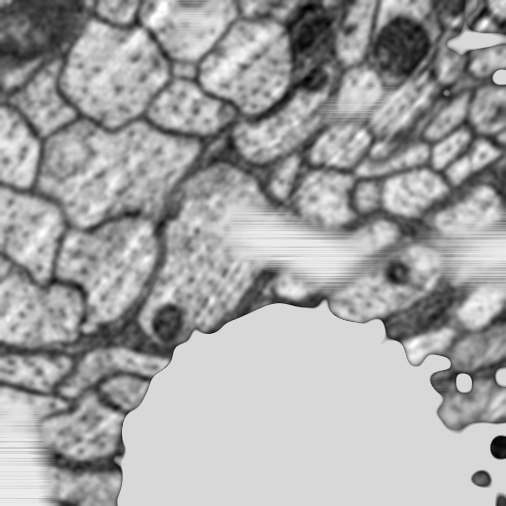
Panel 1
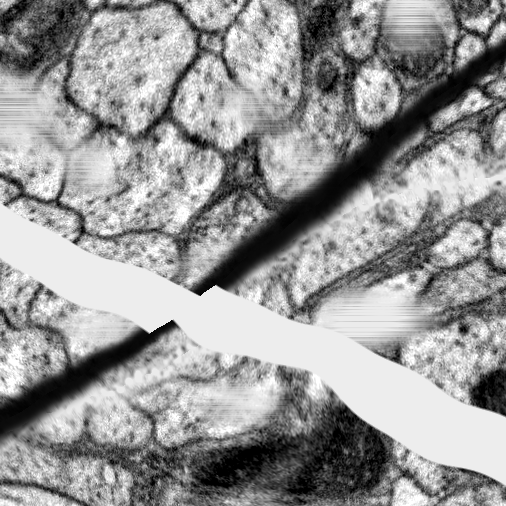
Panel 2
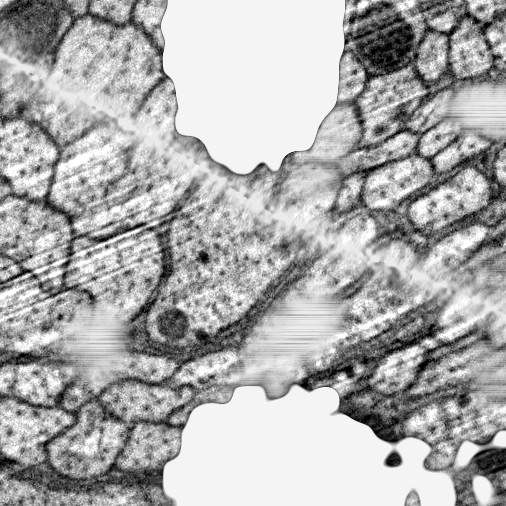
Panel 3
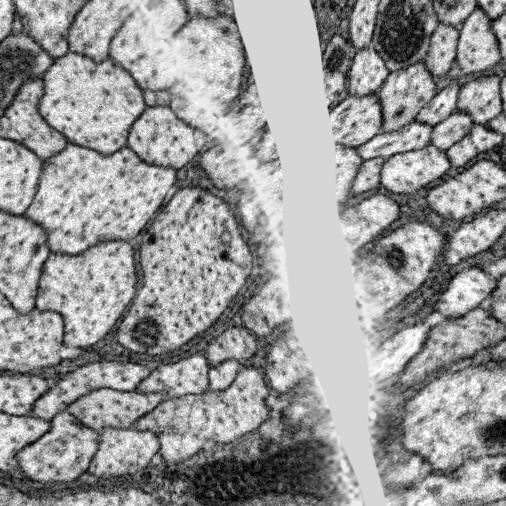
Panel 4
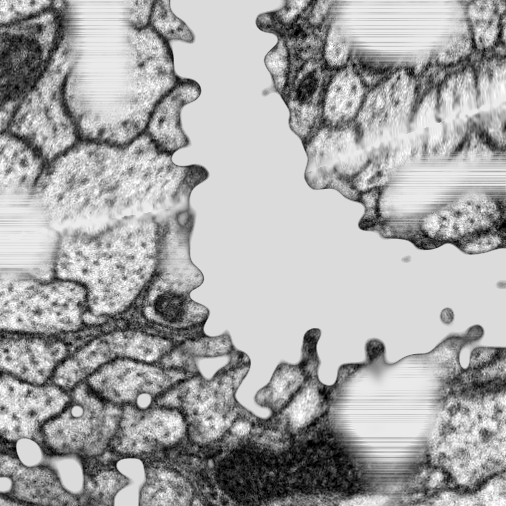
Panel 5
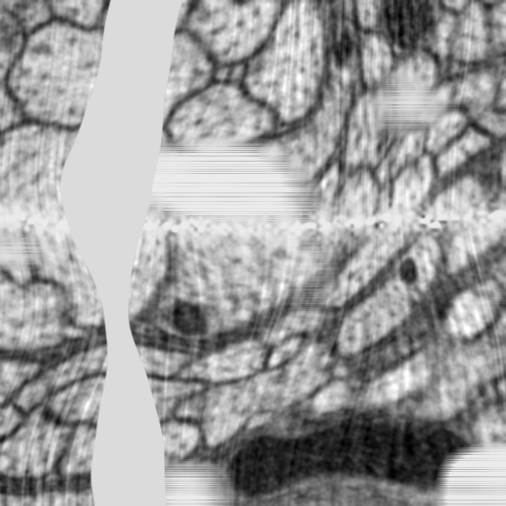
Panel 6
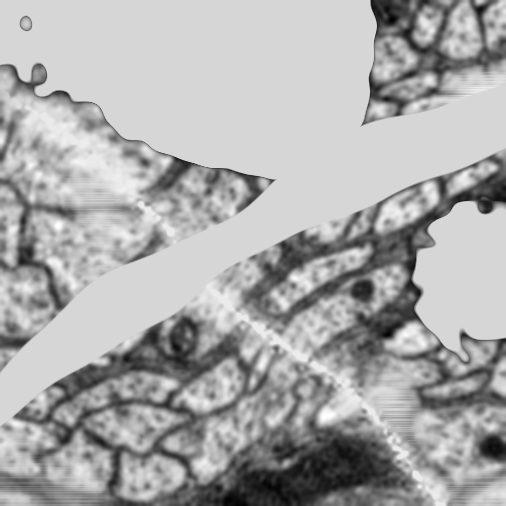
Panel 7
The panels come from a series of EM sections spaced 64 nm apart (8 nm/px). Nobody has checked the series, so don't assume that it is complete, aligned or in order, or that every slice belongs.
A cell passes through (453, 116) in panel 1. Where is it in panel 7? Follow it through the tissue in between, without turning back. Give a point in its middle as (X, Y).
(422, 83)

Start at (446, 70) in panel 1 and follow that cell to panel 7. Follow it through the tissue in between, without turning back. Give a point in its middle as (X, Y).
(427, 24)

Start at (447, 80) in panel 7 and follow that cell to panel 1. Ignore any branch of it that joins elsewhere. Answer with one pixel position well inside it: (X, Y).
(490, 111)

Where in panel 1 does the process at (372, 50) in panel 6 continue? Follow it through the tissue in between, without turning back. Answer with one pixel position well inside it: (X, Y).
(358, 92)

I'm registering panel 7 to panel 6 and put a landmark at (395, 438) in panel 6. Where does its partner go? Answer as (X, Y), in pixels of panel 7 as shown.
(358, 443)

